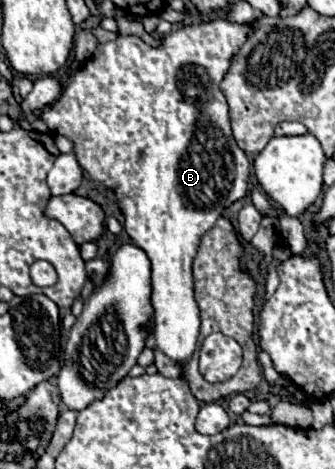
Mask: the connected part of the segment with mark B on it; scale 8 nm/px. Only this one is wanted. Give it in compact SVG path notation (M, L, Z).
M211 20L211 22L201 22L201 24L189 24L183 26L167 36L161 38L161 46L149 46L145 44L141 38L137 36L117 36L117 40L107 42L107 44L99 44L95 48L95 52L91 54L91 58L83 64L81 70L77 70L73 74L73 80L69 82L69 86L63 90L63 94L51 104L47 106L39 118L47 124L47 128L55 134L61 134L69 140L73 140L75 144L75 154L77 160L81 164L81 168L101 186L105 186L107 190L111 190L115 194L115 200L119 204L119 208L123 210L125 216L125 230L131 236L131 240L143 248L151 260L151 282L153 282L153 308L155 308L155 318L153 318L153 334L157 340L157 350L165 352L165 356L169 356L177 366L185 368L187 362L191 360L195 348L197 348L197 338L199 338L199 308L195 302L195 294L193 294L193 274L191 274L191 264L195 258L195 252L199 248L199 238L213 228L213 224L217 222L217 218L225 212L227 206L231 206L235 200L243 198L247 192L247 180L251 174L251 164L245 156L245 152L237 146L233 134L231 134L231 126L229 126L229 108L227 108L227 100L223 96L223 92L219 90L219 84L223 80L223 76L227 74L233 56L239 52L241 44L249 38L249 32L253 30L253 24L235 24L229 20Z

